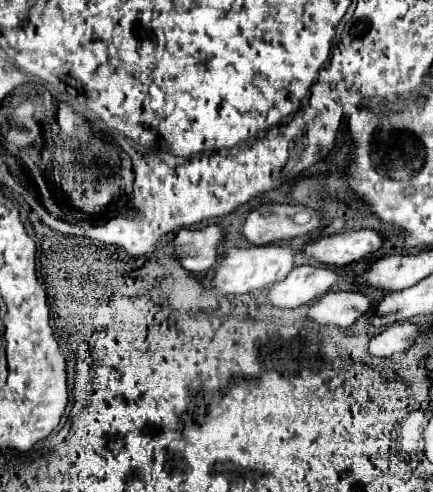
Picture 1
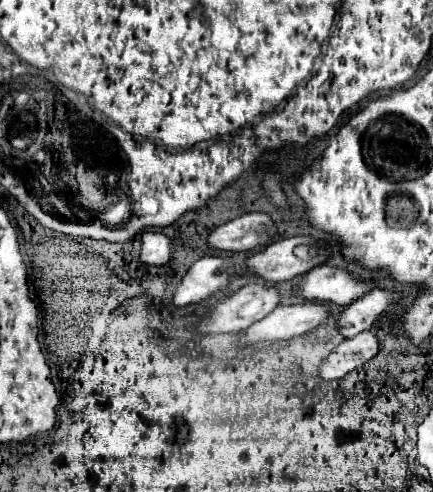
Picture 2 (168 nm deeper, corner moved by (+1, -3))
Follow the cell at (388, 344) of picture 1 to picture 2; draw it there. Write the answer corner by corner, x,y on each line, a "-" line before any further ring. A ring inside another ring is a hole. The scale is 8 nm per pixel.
362,332
350,340
344,340
322,364
320,376
324,380
338,380
352,372
354,368
364,366
380,350
380,342
374,332

